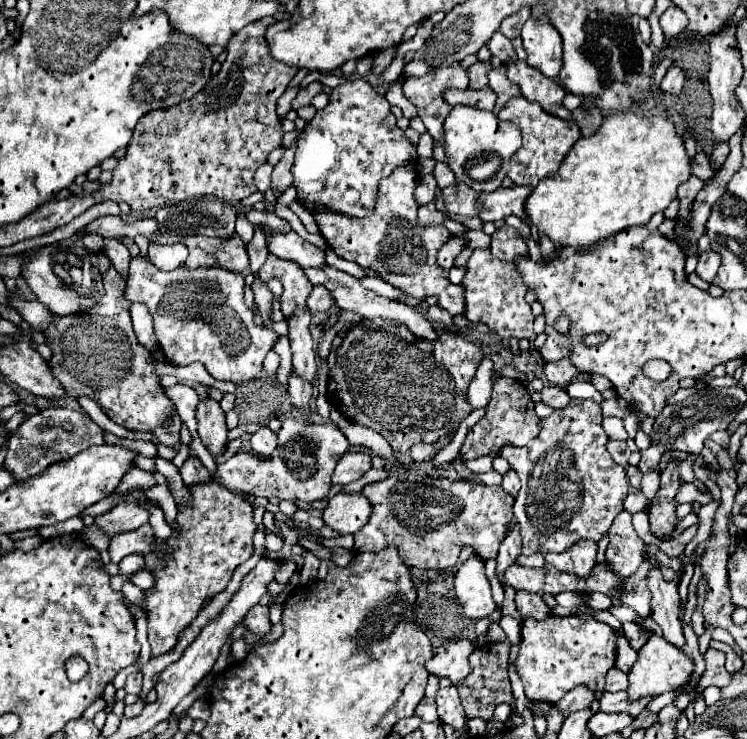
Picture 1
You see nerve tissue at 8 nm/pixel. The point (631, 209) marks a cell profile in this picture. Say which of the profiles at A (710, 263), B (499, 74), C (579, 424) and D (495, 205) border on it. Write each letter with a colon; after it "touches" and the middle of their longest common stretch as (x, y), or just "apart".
A: apart
B: apart
C: apart
D: touches (526, 214)

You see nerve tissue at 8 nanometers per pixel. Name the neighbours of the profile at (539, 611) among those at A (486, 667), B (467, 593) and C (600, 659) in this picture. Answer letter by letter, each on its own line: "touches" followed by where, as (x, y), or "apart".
A: apart
B: apart
C: touches (536, 618)

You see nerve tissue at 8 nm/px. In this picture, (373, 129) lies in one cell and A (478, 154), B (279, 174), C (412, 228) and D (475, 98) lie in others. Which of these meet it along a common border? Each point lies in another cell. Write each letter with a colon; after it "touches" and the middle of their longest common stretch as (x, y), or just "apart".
A: apart
B: touches (293, 162)
C: touches (376, 197)
D: apart

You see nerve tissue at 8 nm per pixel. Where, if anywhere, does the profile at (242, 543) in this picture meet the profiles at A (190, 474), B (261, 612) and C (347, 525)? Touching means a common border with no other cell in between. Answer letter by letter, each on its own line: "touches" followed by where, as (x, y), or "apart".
A: touches (197, 481)
B: apart
C: apart

